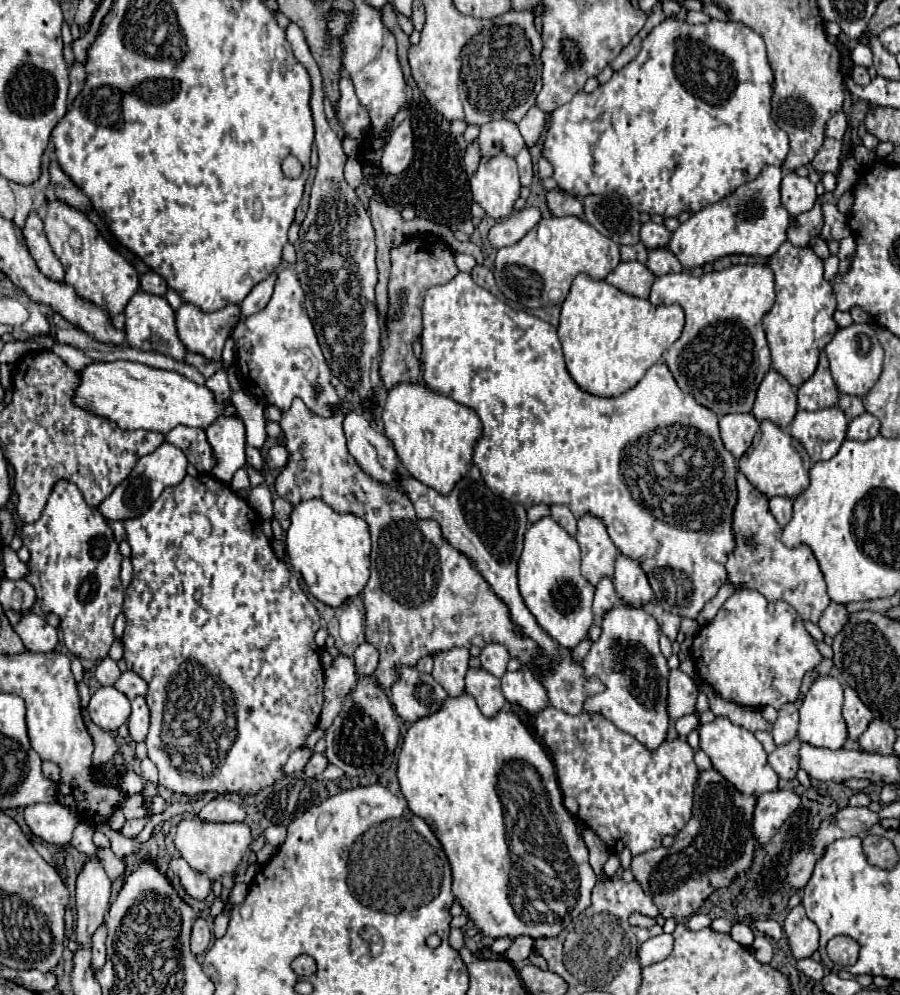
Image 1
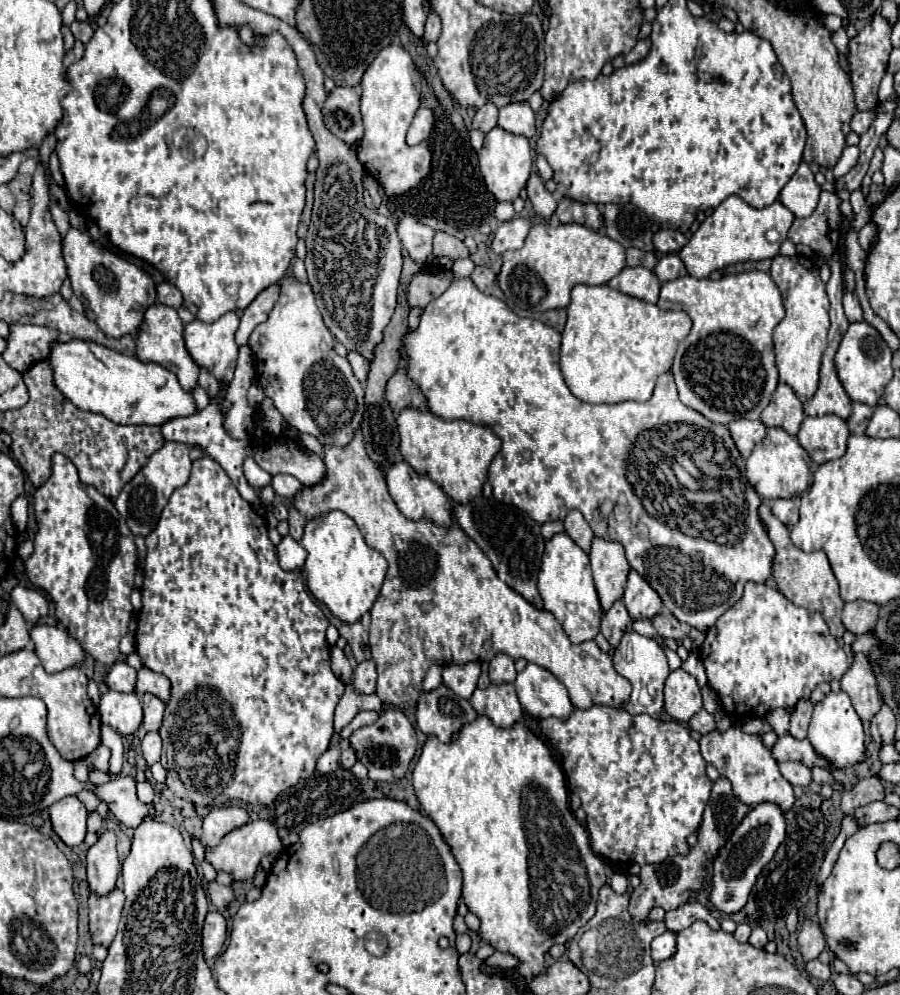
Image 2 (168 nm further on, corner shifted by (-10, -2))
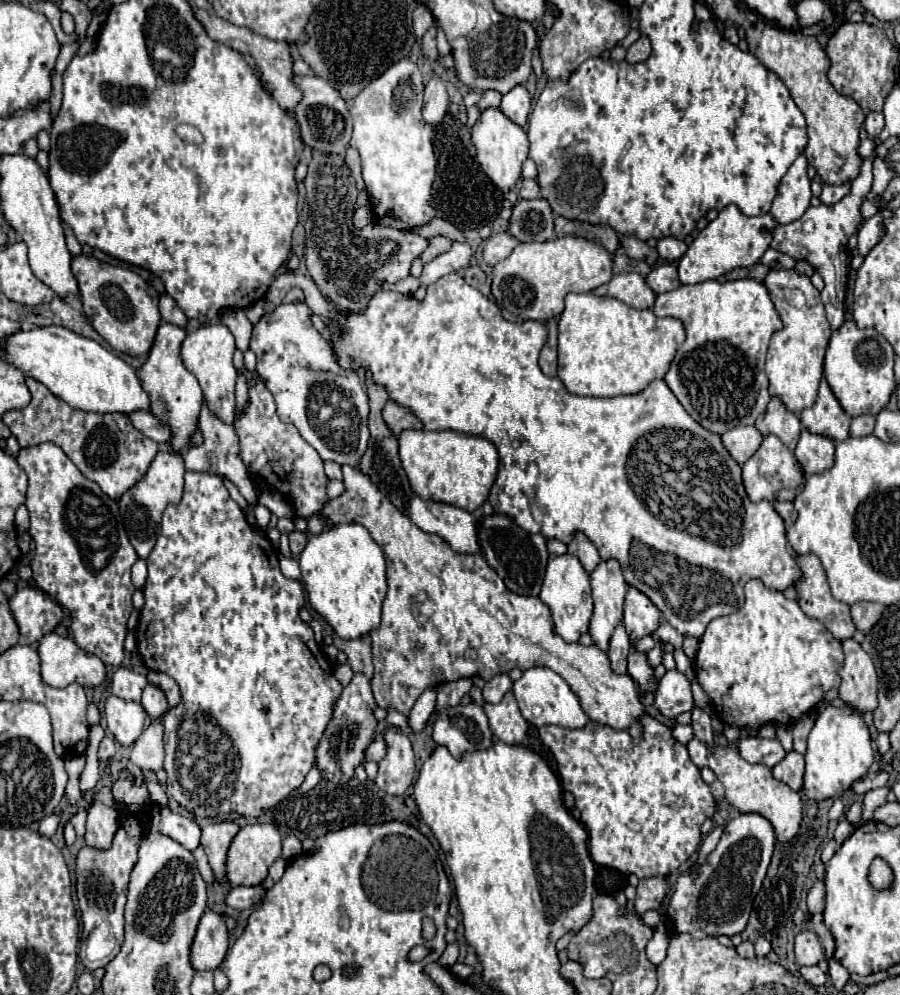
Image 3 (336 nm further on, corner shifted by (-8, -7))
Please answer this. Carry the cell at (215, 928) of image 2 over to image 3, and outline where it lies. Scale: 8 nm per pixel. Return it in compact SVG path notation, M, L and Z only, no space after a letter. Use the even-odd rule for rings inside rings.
M207 910L199 922L193 946L191 964L195 970L217 970L229 948L229 930L221 914Z

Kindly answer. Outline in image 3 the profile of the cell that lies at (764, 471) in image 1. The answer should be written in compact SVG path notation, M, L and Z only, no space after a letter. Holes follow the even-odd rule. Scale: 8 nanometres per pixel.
M765 436L759 450L743 464L743 484L753 502L759 502L765 498L769 502L775 502L783 498L783 494L791 494L791 496L799 494L803 488L803 482L805 482L805 476L799 462L777 436Z

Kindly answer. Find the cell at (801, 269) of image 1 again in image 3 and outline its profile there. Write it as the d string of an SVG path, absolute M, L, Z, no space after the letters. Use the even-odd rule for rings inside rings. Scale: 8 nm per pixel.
M771 270L763 284L767 286L771 300L783 320L783 328L773 334L767 352L765 374L769 378L769 392L781 398L787 410L793 410L793 414L801 414L801 410L813 406L817 398L831 328L825 318L819 290L807 276L799 274L797 270Z

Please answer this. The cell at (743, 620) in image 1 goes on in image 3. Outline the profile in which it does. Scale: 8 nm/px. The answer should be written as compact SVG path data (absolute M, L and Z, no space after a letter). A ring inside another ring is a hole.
M749 580L745 584L745 606L741 610L709 622L695 656L697 682L715 704L719 718L729 726L761 726L767 722L793 724L801 714L815 708L827 690L839 686L841 678L837 670L841 666L841 642L837 642L819 620L807 618L795 600L765 588L761 580Z

